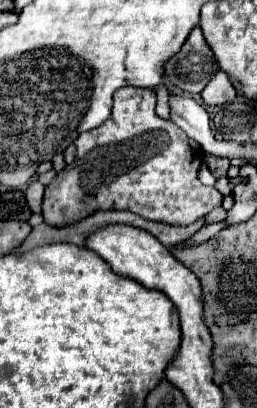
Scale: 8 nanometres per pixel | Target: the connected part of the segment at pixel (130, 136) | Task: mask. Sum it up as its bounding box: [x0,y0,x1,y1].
[42,88,222,226]

